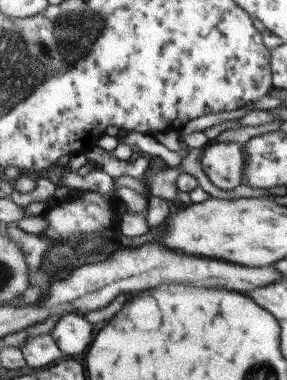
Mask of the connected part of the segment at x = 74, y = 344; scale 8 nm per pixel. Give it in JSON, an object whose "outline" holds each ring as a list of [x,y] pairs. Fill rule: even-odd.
{"outline":[[[67,314],[54,324],[50,336],[64,356],[76,356],[88,348],[92,328],[78,315]]]}

